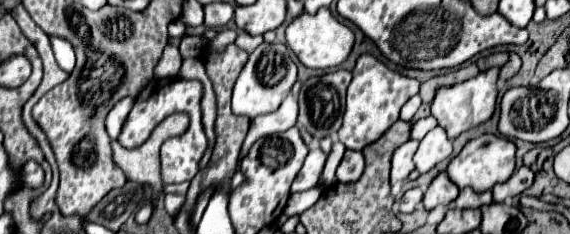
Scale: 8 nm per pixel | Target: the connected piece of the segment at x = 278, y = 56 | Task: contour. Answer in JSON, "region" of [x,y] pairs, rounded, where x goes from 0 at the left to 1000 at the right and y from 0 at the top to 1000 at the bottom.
{"region":[[[456,184],[439,235],[421,303],[411,389],[407,389],[407,474],[414,491],[432,491],[439,509],[460,491],[460,483],[477,483],[491,457],[495,423],[509,397],[512,363],[519,355],[519,269],[509,252],[509,226],[498,184]]]}

